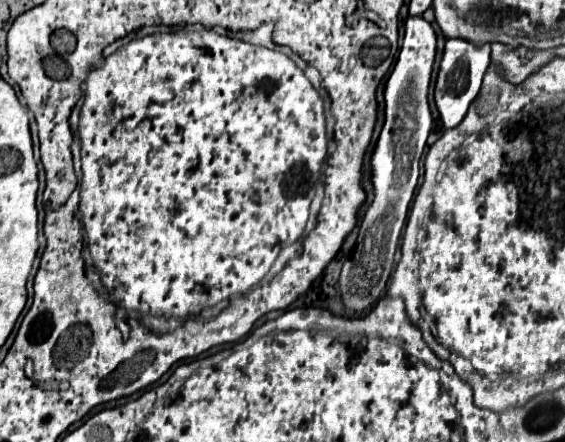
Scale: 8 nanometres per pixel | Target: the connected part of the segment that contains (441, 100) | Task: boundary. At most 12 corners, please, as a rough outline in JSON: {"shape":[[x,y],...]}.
{"shape":[[446,41],[436,89],[444,127],[456,127],[490,67],[490,45]]}

